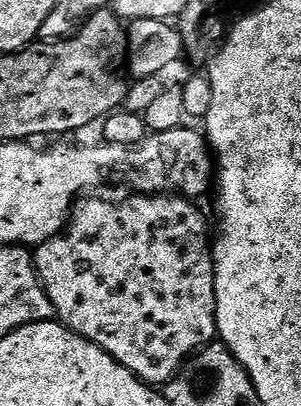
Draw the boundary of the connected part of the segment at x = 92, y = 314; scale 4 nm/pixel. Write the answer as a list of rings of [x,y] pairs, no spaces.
[[[161,193],[158,195],[132,195],[131,197],[124,197],[121,203],[111,203],[108,197],[100,197],[104,199],[92,199],[96,197],[84,197],[77,202],[76,206],[72,208],[72,214],[68,216],[68,222],[59,235],[53,236],[52,239],[47,239],[45,243],[41,243],[39,247],[34,251],[34,262],[36,264],[36,274],[40,276],[40,283],[44,287],[44,292],[50,297],[50,301],[54,305],[56,310],[55,318],[59,322],[63,323],[65,327],[68,327],[76,335],[80,335],[86,341],[90,341],[94,345],[98,345],[102,350],[110,357],[114,357],[114,361],[118,361],[130,371],[130,373],[136,375],[143,383],[149,385],[166,385],[169,381],[175,377],[176,372],[200,350],[201,347],[207,347],[209,343],[213,342],[217,338],[216,334],[216,294],[214,293],[214,261],[212,260],[212,243],[210,242],[210,223],[204,220],[202,212],[196,208],[197,204],[183,198],[175,193]]]

